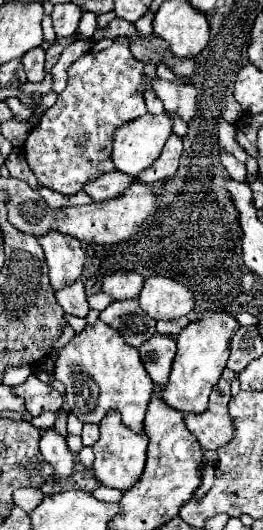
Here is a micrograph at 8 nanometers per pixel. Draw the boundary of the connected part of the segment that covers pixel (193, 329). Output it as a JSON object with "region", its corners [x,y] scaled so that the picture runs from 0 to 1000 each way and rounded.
{"region":[[[821,587],[791,591],[753,606],[730,606],[715,617],[700,617],[677,632],[677,666],[654,685],[646,715],[616,738],[624,757],[677,775],[700,779],[768,779],[791,768],[791,745],[814,730],[814,723],[837,715],[844,696],[859,692],[867,662],[875,662],[875,640],[905,625],[905,606],[867,587]]]}

